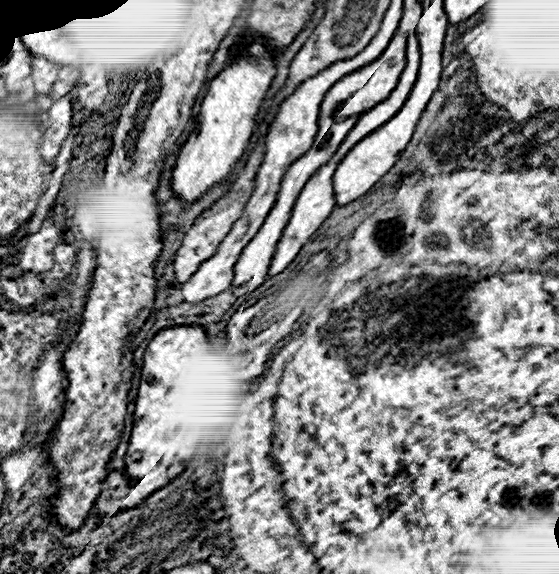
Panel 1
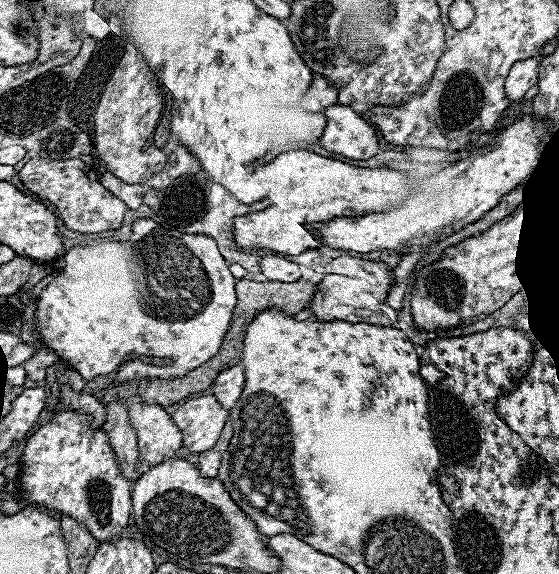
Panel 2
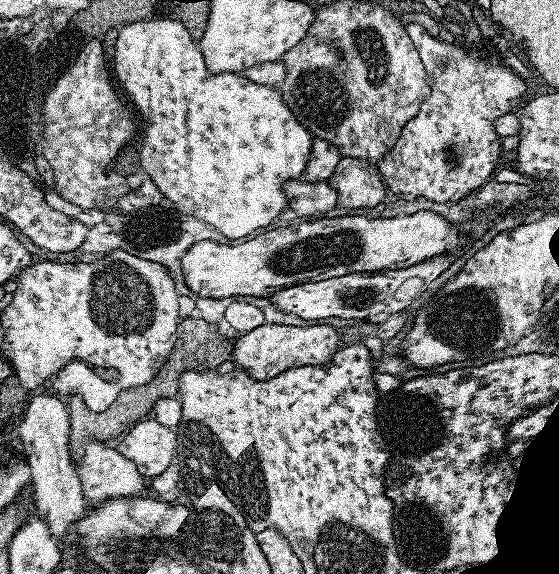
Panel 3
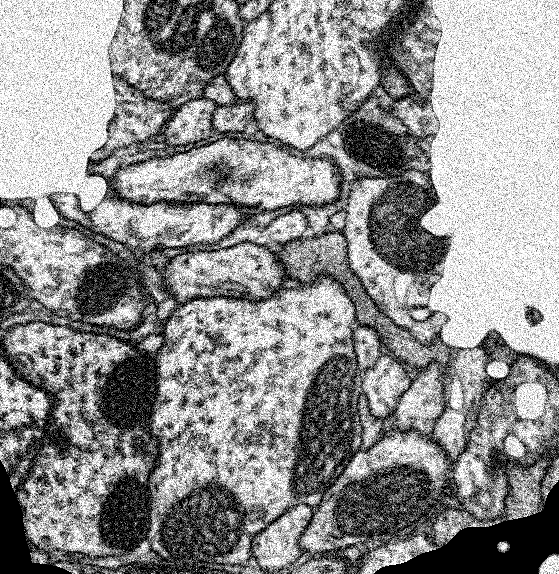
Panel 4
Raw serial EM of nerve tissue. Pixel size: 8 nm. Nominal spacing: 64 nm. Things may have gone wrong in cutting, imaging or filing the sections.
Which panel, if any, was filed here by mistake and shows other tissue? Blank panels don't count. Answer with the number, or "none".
1

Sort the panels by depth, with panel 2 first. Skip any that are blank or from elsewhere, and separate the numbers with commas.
2, 4, 3

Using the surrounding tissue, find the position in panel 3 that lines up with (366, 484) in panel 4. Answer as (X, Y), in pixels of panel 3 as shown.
(208, 512)

